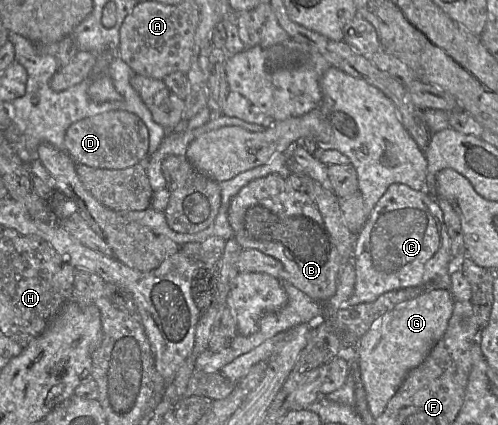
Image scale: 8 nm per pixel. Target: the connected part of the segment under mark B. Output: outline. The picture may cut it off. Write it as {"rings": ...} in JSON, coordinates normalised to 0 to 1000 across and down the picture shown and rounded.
{"rings":[[[542,409],[492,435],[464,468],[456,506],[468,541],[468,562],[478,576],[486,586],[520,588],[564,616],[574,642],[572,664],[612,687],[641,713],[653,713],[671,696],[689,609],[653,532],[643,496],[618,454],[592,447],[576,419]]]}

